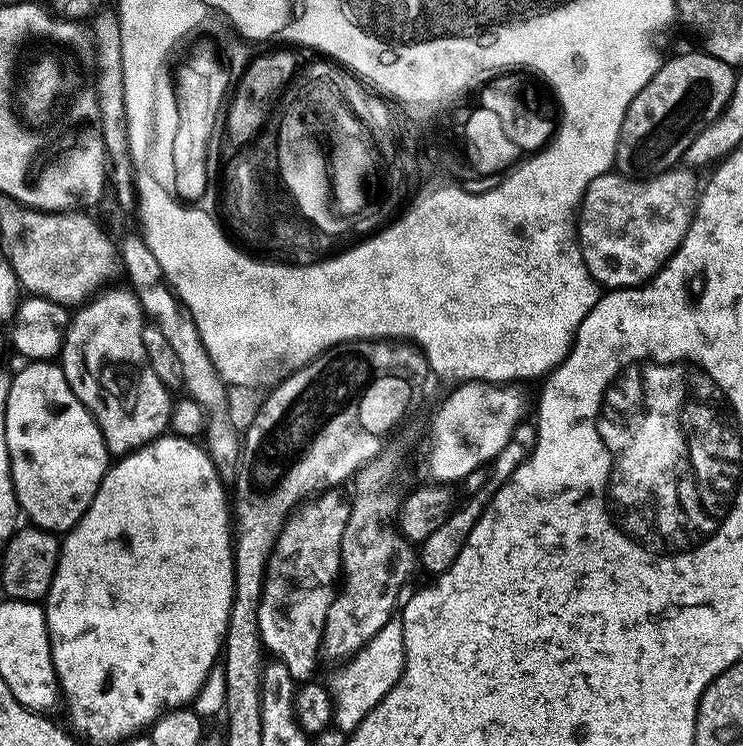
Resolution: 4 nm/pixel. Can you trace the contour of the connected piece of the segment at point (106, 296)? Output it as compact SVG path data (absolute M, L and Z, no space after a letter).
M131 287L97 291L87 302L71 313L63 331L58 363L78 394L78 402L90 410L102 430L109 453L119 458L157 436L169 431L172 422L173 393L154 374L142 342L146 313Z

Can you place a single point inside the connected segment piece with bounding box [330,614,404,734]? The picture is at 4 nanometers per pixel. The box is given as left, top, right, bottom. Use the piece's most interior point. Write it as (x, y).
(373, 671)

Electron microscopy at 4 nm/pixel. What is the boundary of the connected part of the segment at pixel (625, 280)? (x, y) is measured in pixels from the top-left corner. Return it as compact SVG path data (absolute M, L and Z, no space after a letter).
M677 166L653 175L651 180L629 180L628 177L609 170L590 182L580 200L576 217L576 239L580 242L582 258L597 284L608 290L635 288L645 280L651 280L664 267L664 263L678 250L692 216L696 213L698 184L696 188L696 180L691 175L695 176L691 171Z

